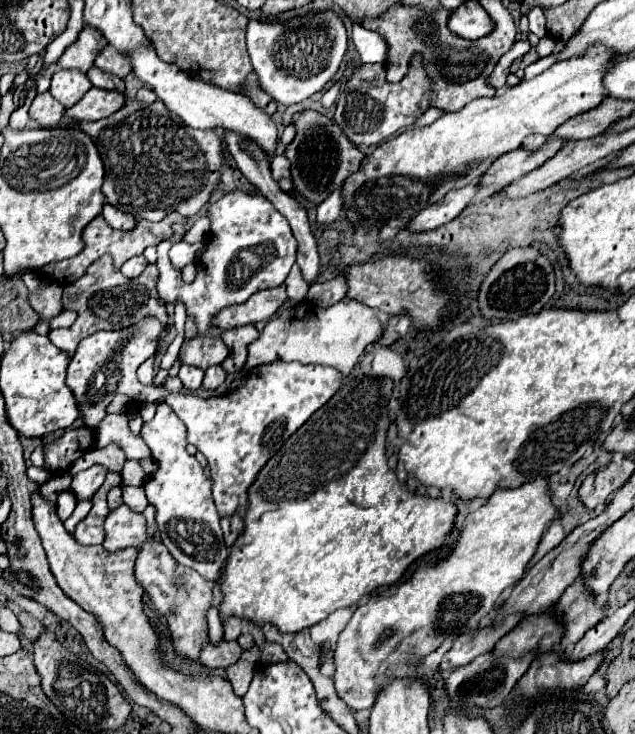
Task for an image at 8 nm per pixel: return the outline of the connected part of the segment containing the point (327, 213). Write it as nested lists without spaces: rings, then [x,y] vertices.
[[[342,187],[332,191],[328,195],[328,199],[324,199],[320,203],[320,209],[318,209],[318,223],[320,225],[330,225],[334,223],[338,217],[340,217],[340,211],[342,211]]]

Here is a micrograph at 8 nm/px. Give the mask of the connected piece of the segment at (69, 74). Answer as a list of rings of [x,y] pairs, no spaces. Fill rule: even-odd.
[[[60,69],[52,77],[50,93],[54,99],[58,99],[66,109],[72,107],[88,89],[92,87],[86,73],[78,69]]]

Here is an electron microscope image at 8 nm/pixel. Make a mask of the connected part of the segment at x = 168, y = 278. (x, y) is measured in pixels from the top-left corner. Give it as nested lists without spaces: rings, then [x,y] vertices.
[[[244,191],[226,193],[208,207],[208,215],[212,221],[210,245],[198,261],[198,275],[192,285],[182,281],[182,275],[168,259],[168,251],[172,246],[169,239],[158,245],[156,261],[160,269],[158,295],[162,295],[162,301],[166,303],[176,303],[176,299],[182,299],[186,313],[194,317],[200,333],[212,329],[212,317],[224,307],[244,303],[256,291],[282,285],[296,261],[296,239],[290,231],[290,225],[286,217],[282,217],[274,205],[266,201],[266,197],[252,197]]]

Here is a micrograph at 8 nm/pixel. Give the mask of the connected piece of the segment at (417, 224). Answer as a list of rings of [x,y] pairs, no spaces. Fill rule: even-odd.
[[[466,185],[464,189],[456,189],[454,193],[448,193],[442,201],[430,205],[420,215],[416,215],[408,223],[408,231],[410,233],[428,231],[428,229],[436,229],[436,227],[456,219],[468,207],[468,203],[478,193],[478,189],[480,189],[478,185]]]

